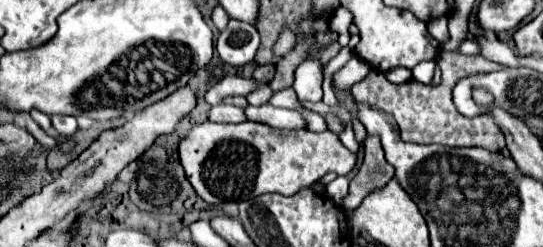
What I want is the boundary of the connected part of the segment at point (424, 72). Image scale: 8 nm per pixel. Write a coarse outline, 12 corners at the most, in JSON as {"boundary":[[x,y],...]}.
{"boundary":[[435,60],[418,63],[412,77],[427,84],[432,81]]}

